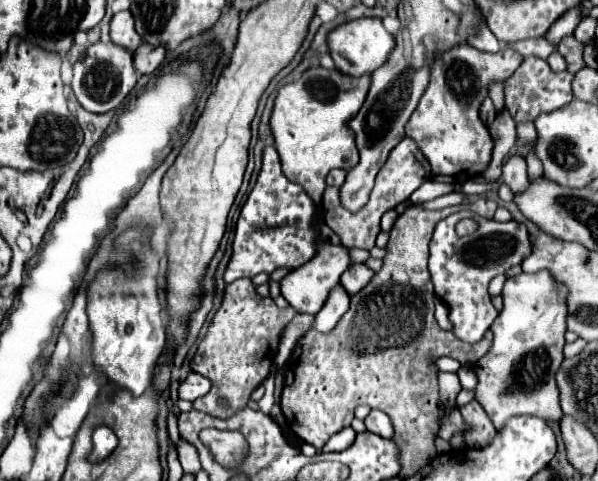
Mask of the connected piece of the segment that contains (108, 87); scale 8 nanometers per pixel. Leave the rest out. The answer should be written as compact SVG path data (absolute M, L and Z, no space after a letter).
M94 43L88 47L86 55L74 65L74 77L72 77L72 91L78 99L78 103L92 113L108 113L116 109L126 95L134 89L138 81L138 75L134 71L132 53L124 47L118 47L114 43Z

